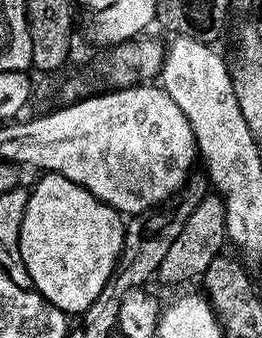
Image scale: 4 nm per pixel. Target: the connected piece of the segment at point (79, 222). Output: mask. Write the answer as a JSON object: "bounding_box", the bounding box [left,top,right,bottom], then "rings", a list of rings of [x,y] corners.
{"bounding_box":[18,172,126,314],"rings":[[[57,172],[41,177],[28,192],[18,241],[20,260],[32,279],[31,287],[44,299],[63,312],[83,314],[102,294],[102,286],[116,269],[126,224],[115,208],[70,182],[70,178],[62,178]]]}

